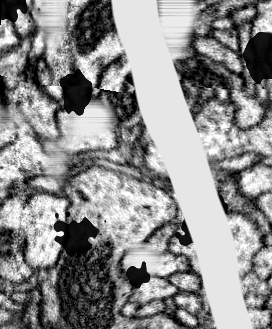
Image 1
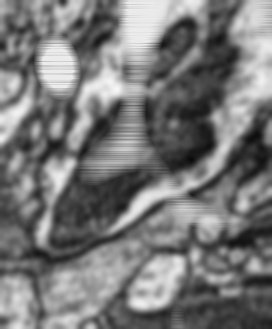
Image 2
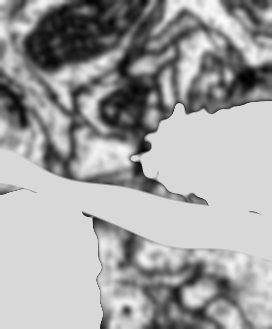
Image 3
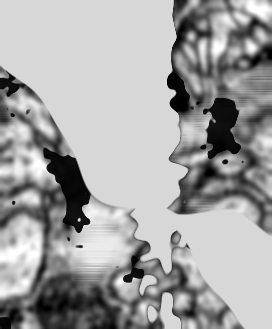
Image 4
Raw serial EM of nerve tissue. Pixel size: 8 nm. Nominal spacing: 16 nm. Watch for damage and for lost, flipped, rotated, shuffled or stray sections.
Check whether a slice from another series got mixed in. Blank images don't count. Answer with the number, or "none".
2

